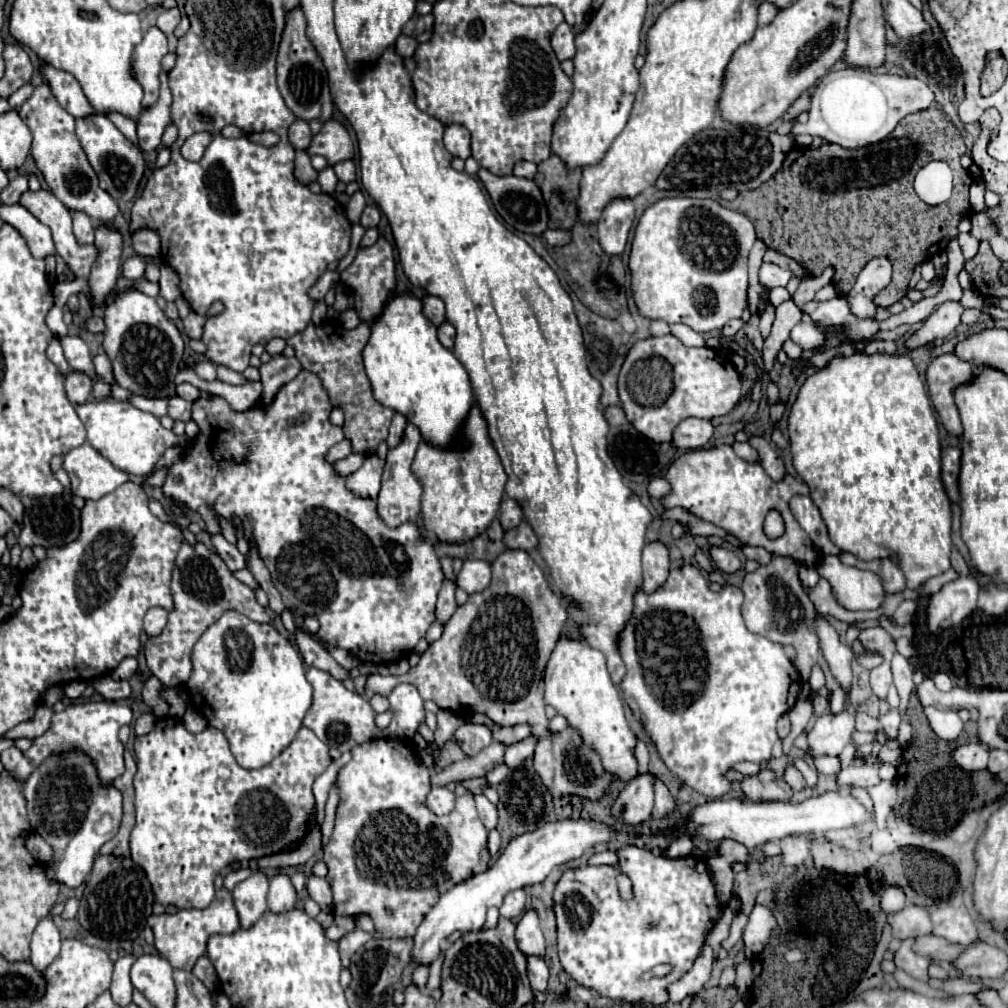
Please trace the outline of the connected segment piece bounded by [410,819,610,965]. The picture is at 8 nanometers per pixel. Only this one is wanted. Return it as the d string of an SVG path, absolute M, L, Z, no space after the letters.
M562 819L556 823L546 823L538 827L532 833L524 833L516 839L512 839L504 853L500 853L494 867L490 867L486 873L474 875L472 879L458 883L450 891L446 891L440 901L432 907L432 911L424 917L422 925L418 927L414 935L412 955L410 959L416 965L430 965L434 959L438 959L440 949L444 947L444 941L454 933L468 933L468 931L480 931L486 919L486 911L490 907L500 907L504 901L504 895L508 891L522 889L526 885L536 885L546 879L546 875L556 867L564 865L570 859L580 857L590 847L598 843L608 843L610 831L604 823L598 821L582 821L582 819Z

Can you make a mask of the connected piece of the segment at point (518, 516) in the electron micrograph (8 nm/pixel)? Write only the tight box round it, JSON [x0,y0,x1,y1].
[498,497,522,531]

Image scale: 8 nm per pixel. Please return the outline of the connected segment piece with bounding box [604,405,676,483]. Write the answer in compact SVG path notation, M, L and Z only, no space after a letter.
M612 405L612 407L606 407L604 409L604 417L610 425L610 431L608 431L608 453L612 457L612 461L616 463L620 475L628 481L636 481L636 483L642 483L642 481L650 481L654 477L658 477L664 467L670 465L670 461L674 459L676 455L676 449L672 443L654 443L648 439L648 451L646 451L646 437L640 435L624 417L624 411L620 405Z

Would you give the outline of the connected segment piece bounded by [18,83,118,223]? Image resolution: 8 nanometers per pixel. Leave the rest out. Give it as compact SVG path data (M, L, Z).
M46 83L38 85L32 97L18 109L18 113L34 135L32 157L36 161L36 167L42 171L46 183L50 185L50 191L68 209L82 211L94 221L102 221L102 223L112 221L118 215L118 205L104 189L100 189L98 177L90 167L78 137L74 135L74 117L58 105L54 95L50 93L50 87Z

